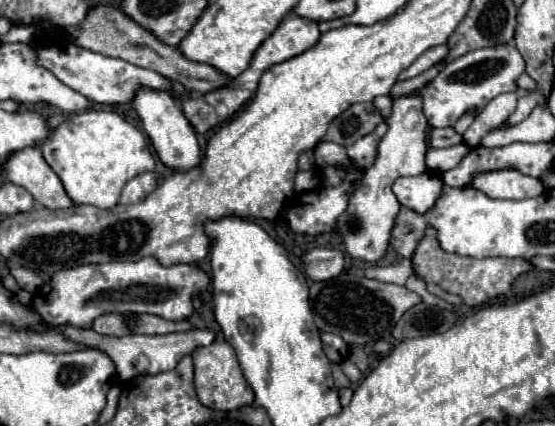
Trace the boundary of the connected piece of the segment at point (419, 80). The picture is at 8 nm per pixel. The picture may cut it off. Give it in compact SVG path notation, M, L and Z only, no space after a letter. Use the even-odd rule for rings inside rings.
M442 60L442 62L438 62L438 64L434 64L430 70L426 70L424 74L416 76L416 78L396 82L396 86L392 88L390 96L392 96L392 98L396 98L396 96L402 96L402 94L414 94L414 92L418 92L424 84L428 84L430 80L434 80L434 78L438 76L438 72L442 70L442 66L444 66L444 60Z

